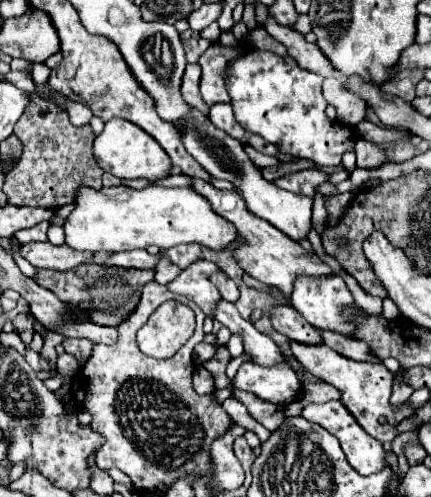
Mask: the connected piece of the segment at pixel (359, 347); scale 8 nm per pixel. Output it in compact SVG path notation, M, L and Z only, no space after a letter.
M322 332L322 338L324 338L324 344L330 346L332 350L336 350L338 354L350 358L350 360L356 360L356 362L380 362L372 350L368 348L366 342L362 340L356 340L356 338L346 338L346 336L340 336L336 332Z

